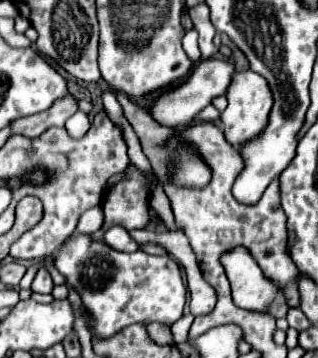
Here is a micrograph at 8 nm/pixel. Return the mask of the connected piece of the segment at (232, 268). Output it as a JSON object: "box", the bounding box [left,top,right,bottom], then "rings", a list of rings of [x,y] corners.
{"box":[222,247,288,317],"rings":[[[236,247],[222,255],[222,265],[232,285],[234,303],[242,309],[268,311],[274,317],[286,317],[288,305],[282,291],[270,289],[272,285],[264,279],[262,269],[256,265],[248,249]]]}

